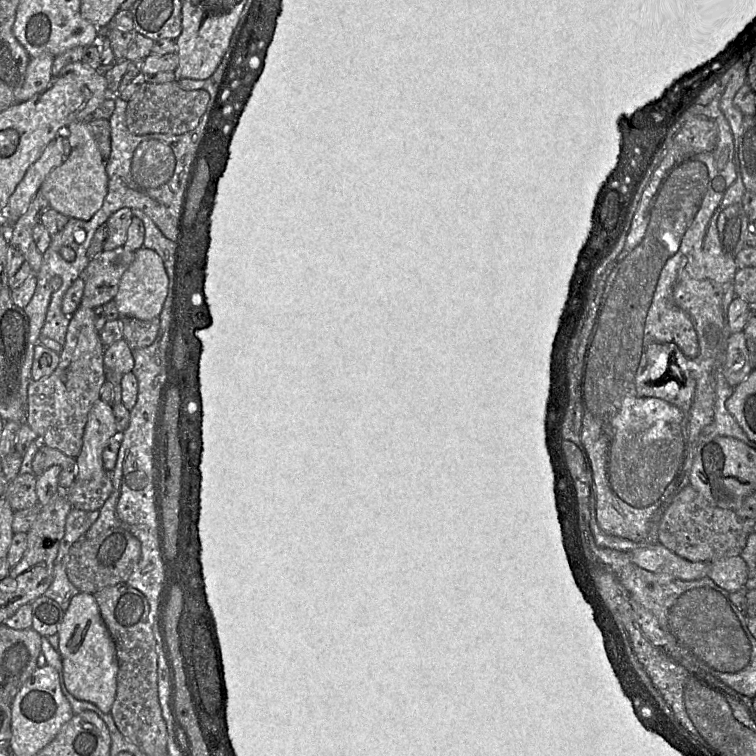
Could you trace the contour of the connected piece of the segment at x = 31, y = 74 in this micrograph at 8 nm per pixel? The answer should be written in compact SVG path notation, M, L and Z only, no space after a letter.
M42 54L30 58L25 81L18 93L17 102L29 100L48 85L52 78L54 57L52 54Z

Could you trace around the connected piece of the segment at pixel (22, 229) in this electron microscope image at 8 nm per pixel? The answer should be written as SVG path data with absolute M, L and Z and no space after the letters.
M39 190L26 212L8 229L9 245L24 256L35 274L41 267L43 254L37 249L32 231L34 226L40 222L41 215L48 208L50 208L49 202Z

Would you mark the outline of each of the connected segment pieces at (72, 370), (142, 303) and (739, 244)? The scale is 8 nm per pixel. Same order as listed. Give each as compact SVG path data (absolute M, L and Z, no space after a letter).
M80 305L70 316L58 366L51 375L32 380L28 385L26 423L38 435L41 444L69 457L78 457L89 411L100 399L100 389L106 381L104 350L99 331L95 328L93 309Z
M145 247L134 252L134 260L123 273L113 299L121 317L151 320L159 317L168 292L168 276L159 255Z
M741 203L717 209L715 212L717 213L715 228L720 251L726 256L735 257L746 247L745 237L750 221Z

